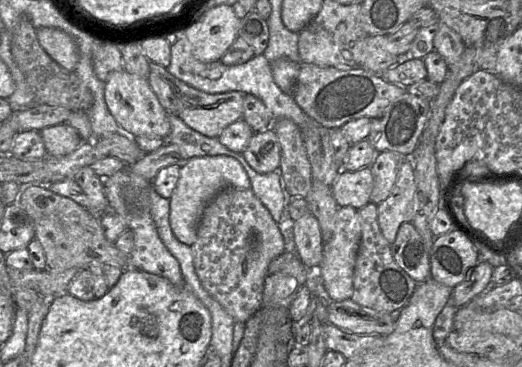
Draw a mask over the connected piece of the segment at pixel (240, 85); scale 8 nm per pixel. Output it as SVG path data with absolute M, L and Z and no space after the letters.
M185 34L171 46L171 61L167 70L177 79L189 86L209 94L219 94L230 91L241 91L261 99L272 112L275 119L287 118L292 120L301 130L306 122L306 113L298 106L293 96L283 92L274 81L271 63L264 55L256 55L251 60L240 65L228 66L221 61L204 63L192 53Z

